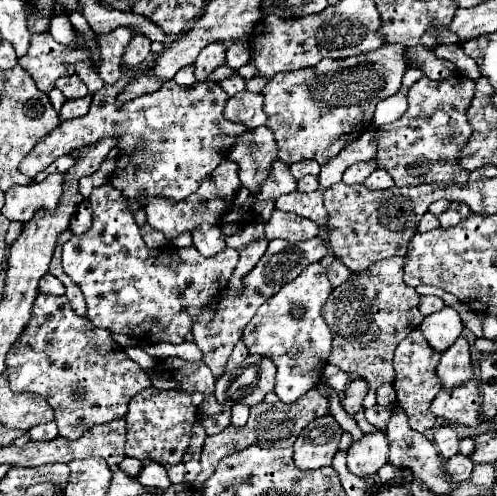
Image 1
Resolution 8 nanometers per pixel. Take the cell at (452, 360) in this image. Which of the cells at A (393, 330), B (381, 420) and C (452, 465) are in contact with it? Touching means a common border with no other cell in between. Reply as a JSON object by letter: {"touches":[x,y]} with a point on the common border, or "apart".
{"A":"apart","B":"apart","C":"apart"}

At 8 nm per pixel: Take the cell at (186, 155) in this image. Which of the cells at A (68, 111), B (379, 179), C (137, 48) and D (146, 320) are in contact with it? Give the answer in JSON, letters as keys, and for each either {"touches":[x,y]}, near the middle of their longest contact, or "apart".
{"A":{"touches":[81,115]},"B":"apart","C":{"touches":[132,67]},"D":{"touches":[126,201]}}

